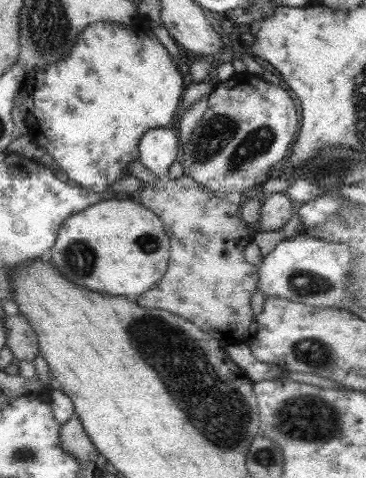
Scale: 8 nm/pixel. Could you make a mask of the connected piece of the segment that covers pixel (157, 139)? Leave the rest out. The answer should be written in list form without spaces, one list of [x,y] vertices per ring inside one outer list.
[[[158,127],[146,131],[140,143],[140,163],[158,178],[167,178],[170,166],[180,153],[180,134]]]

